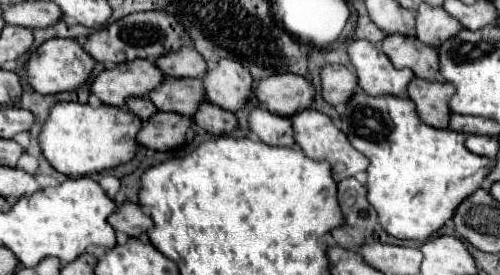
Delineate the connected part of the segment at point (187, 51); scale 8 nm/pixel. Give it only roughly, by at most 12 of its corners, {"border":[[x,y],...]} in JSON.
{"border":[[193,46],[163,54],[155,66],[165,76],[201,78],[203,56]]}

